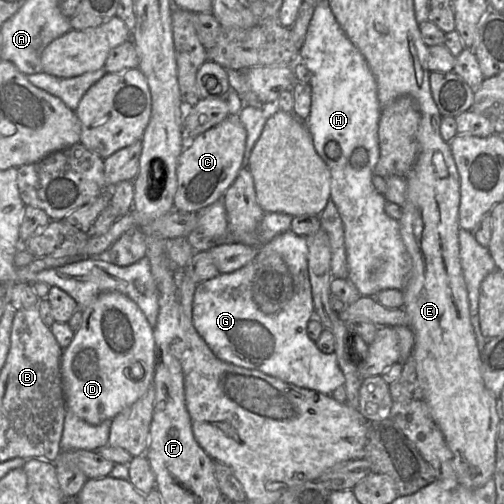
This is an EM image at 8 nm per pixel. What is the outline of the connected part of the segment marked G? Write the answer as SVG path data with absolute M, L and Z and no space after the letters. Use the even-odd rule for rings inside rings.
M287 230L259 247L256 257L244 267L197 284L192 302L193 325L214 355L223 362L257 370L283 382L325 395L345 384L335 353L321 352L307 335L308 322L314 317L308 269L307 238ZM277 253L293 278L291 299L277 313L264 314L252 295L252 283L261 261Z

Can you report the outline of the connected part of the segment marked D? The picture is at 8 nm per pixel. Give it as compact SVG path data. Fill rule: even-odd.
M116 291L105 292L83 309L82 324L61 357L67 409L91 425L113 419L146 393L154 373L153 327L133 300Z

